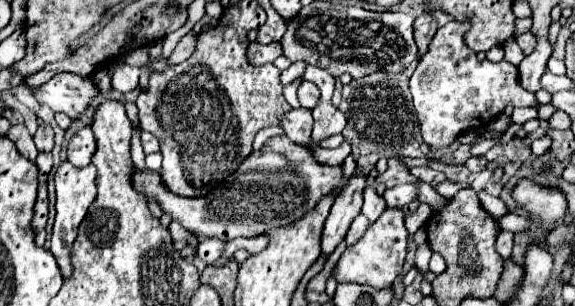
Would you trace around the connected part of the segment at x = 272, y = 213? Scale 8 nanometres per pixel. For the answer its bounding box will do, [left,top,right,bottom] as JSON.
[131,137,341,241]

